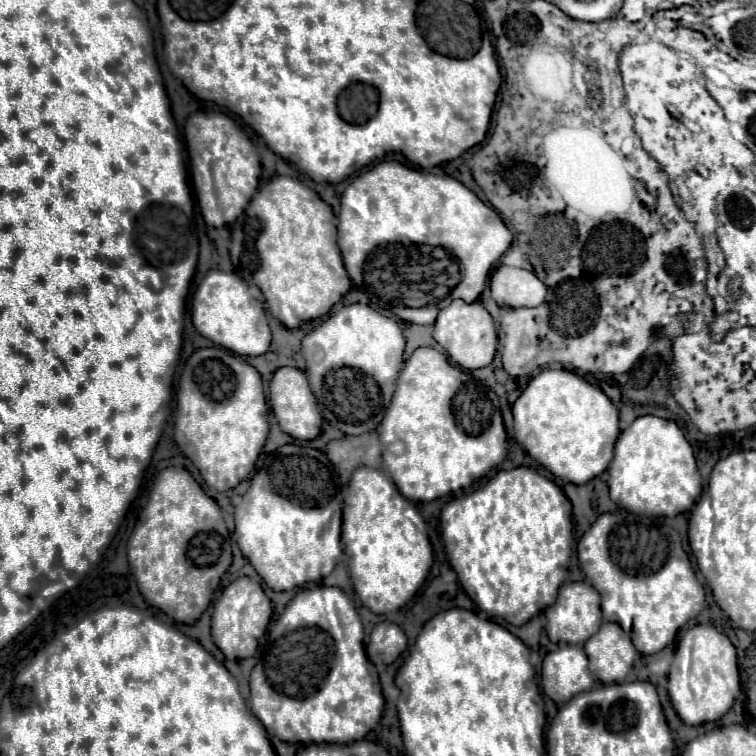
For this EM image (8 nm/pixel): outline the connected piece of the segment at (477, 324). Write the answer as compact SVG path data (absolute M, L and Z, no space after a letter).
M452 300L450 306L440 310L432 336L446 350L450 362L458 364L464 370L484 368L492 362L492 358L496 354L496 344L498 344L496 326L494 326L492 316L480 302L466 304L464 300Z

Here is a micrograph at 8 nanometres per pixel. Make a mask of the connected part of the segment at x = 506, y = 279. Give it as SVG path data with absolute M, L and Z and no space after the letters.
M498 266L494 270L490 278L490 290L492 298L500 306L512 308L540 306L540 302L544 302L544 296L548 292L544 282L540 282L534 272L512 266Z

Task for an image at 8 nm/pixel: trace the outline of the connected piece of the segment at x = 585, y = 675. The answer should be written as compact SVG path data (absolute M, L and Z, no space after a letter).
M564 646L546 654L542 662L542 690L556 704L590 690L594 684L582 646Z

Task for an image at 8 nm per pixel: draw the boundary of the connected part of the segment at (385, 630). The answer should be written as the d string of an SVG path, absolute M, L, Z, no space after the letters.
M380 622L372 630L370 642L366 646L366 652L376 666L392 664L404 650L406 650L406 634L392 622Z

